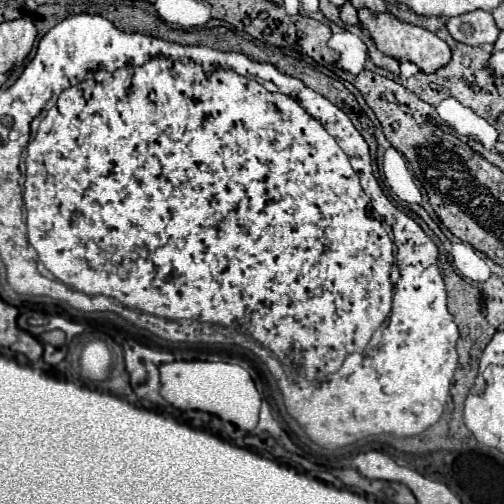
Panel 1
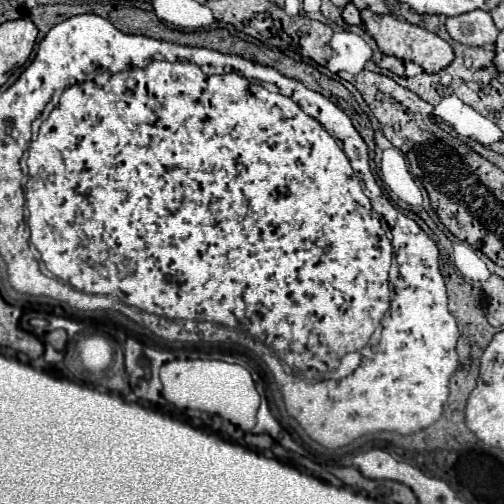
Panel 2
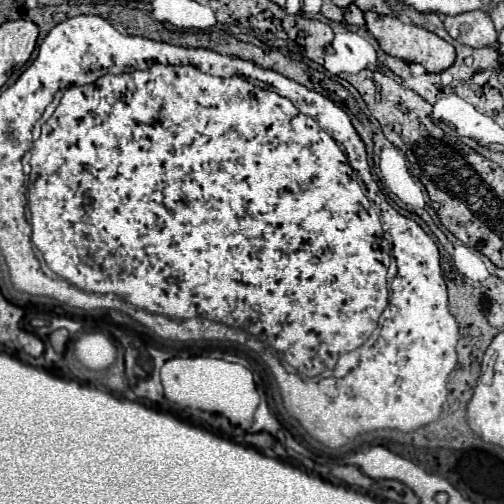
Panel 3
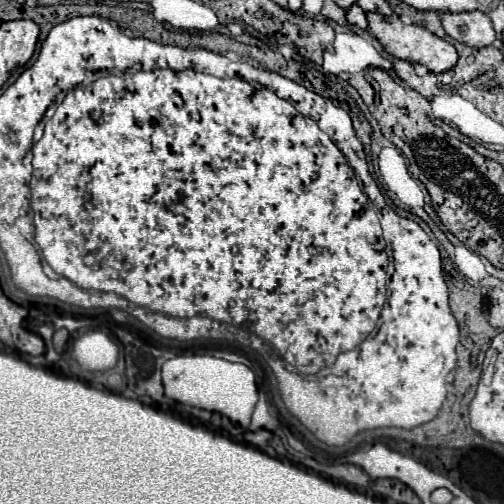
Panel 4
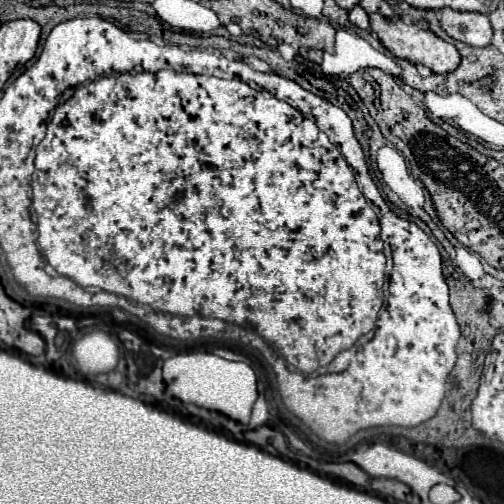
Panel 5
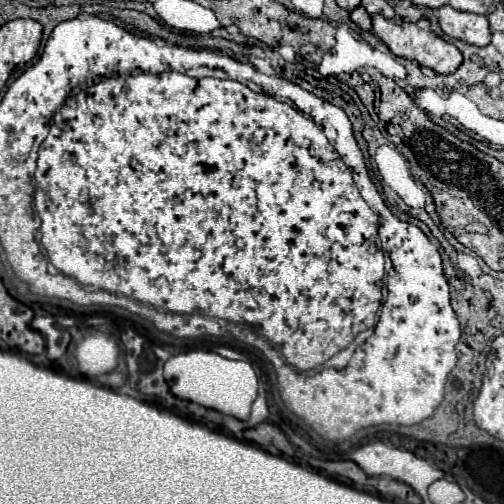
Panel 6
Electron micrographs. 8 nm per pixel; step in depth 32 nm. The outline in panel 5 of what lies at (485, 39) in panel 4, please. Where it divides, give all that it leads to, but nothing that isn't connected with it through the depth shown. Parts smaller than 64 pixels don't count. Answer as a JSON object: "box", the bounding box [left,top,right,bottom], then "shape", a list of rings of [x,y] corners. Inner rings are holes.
{"box":[440,8,494,46],"shape":[[[444,8],[440,12],[440,24],[450,38],[470,46],[488,46],[494,36],[488,16],[480,12],[454,12]]]}

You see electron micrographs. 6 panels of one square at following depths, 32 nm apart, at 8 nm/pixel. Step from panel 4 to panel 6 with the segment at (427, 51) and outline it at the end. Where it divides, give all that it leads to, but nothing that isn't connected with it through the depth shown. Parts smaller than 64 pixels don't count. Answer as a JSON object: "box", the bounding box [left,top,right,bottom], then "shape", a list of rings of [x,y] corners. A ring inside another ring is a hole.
{"box":[372,14,462,74],"shape":[[[372,14],[372,32],[390,48],[390,52],[394,56],[416,60],[418,64],[432,68],[436,74],[452,74],[460,66],[462,54],[454,44],[444,42],[442,38],[438,38],[430,30],[420,30],[412,22],[404,22],[400,16],[394,16],[392,20],[388,20],[388,18],[380,16],[380,14]]]}

